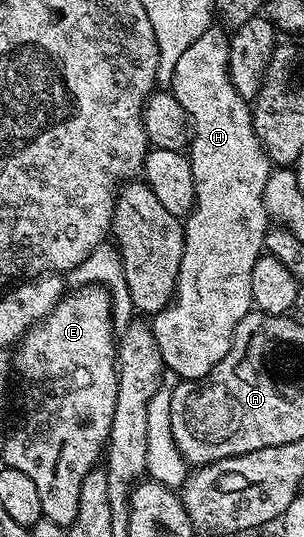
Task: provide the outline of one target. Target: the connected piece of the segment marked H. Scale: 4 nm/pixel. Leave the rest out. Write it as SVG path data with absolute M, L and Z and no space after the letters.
M212 27L207 29L205 35L201 35L201 39L197 39L197 43L191 44L181 54L181 60L177 62L177 67L173 67L173 83L169 87L169 92L175 96L177 103L181 103L181 107L185 107L189 118L189 160L195 180L195 207L185 219L183 227L185 251L181 255L181 271L177 279L175 296L170 305L166 305L161 312L154 314L150 327L157 339L157 347L161 351L164 366L170 372L172 369L177 375L176 378L184 381L202 381L213 371L213 367L217 367L217 363L221 363L221 359L225 359L225 355L233 343L237 323L241 323L241 319L245 319L245 315L252 312L253 309L249 275L253 275L253 263L257 263L257 259L264 252L263 241L267 238L269 218L265 211L263 196L265 195L265 183L269 179L273 166L255 134L253 119L251 118L252 106L245 99L241 99L241 95L237 95L237 89L233 87L233 83L229 79L229 33L226 28Z

